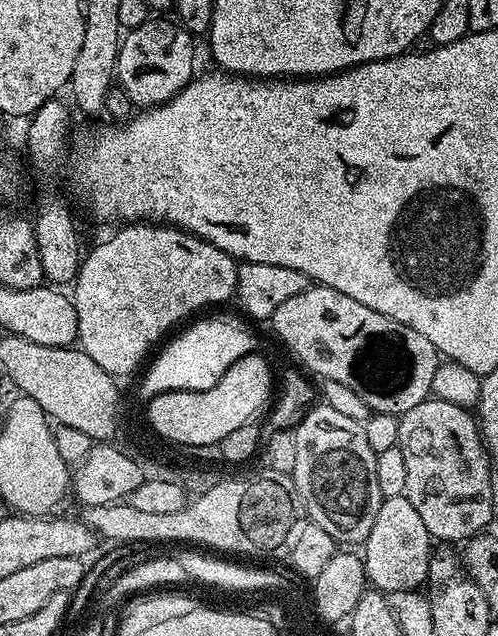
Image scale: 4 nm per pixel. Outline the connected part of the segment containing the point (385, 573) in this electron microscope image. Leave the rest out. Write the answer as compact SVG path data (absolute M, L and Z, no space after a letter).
M383 497L374 526L370 526L370 534L362 545L362 559L369 585L385 594L417 591L427 581L433 551L433 538L426 530L418 510L410 506L406 497Z

